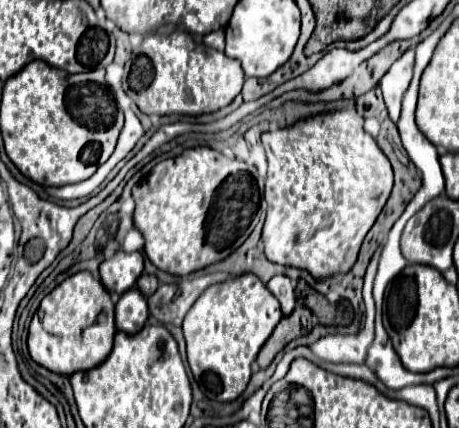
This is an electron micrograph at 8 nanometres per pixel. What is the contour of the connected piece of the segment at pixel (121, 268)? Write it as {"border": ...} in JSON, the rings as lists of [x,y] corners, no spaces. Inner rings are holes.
{"border":[[[117,251],[117,255],[103,261],[99,267],[101,283],[113,297],[119,297],[127,289],[131,289],[139,279],[141,271],[143,271],[143,255],[125,251]]]}

